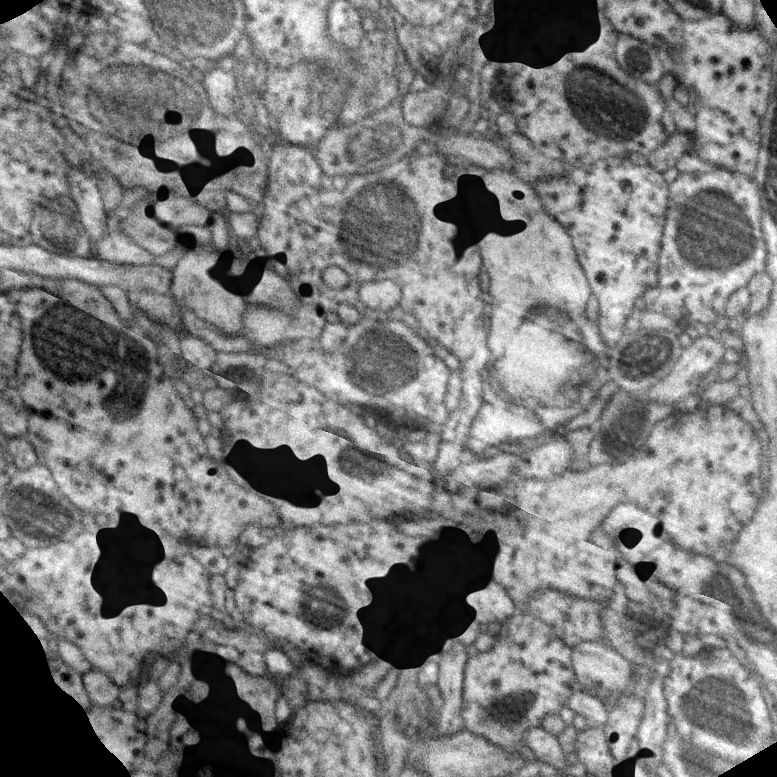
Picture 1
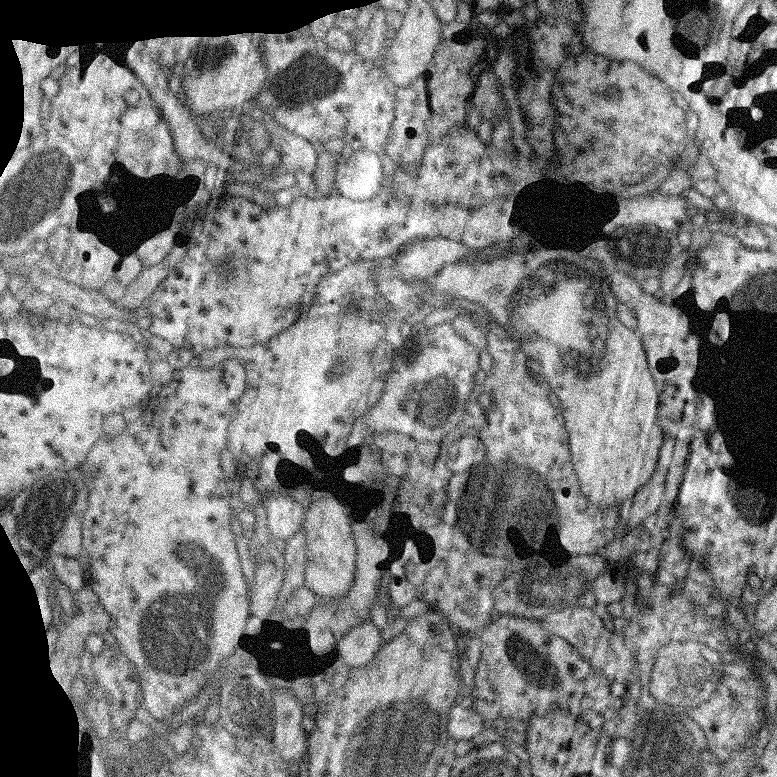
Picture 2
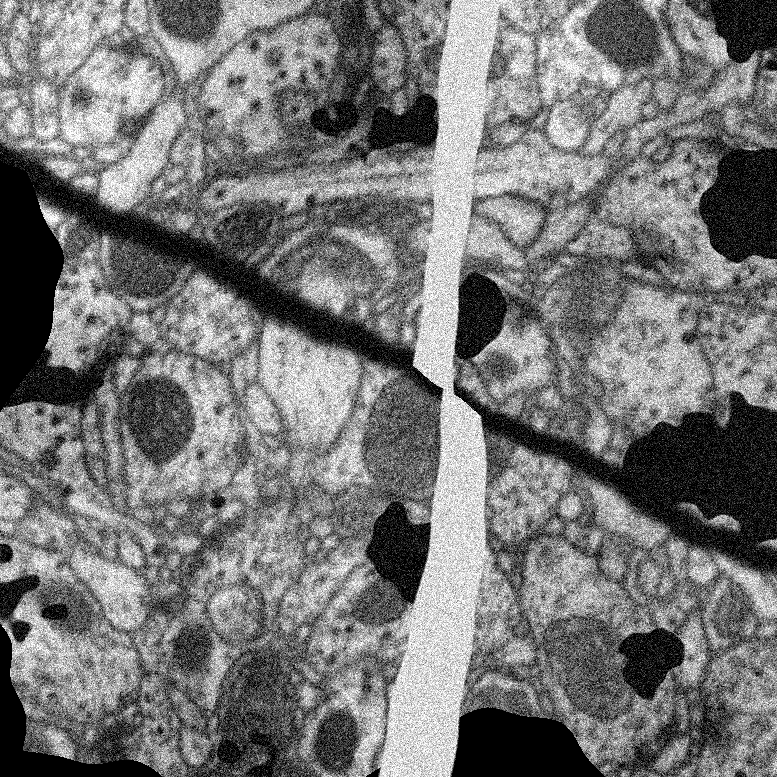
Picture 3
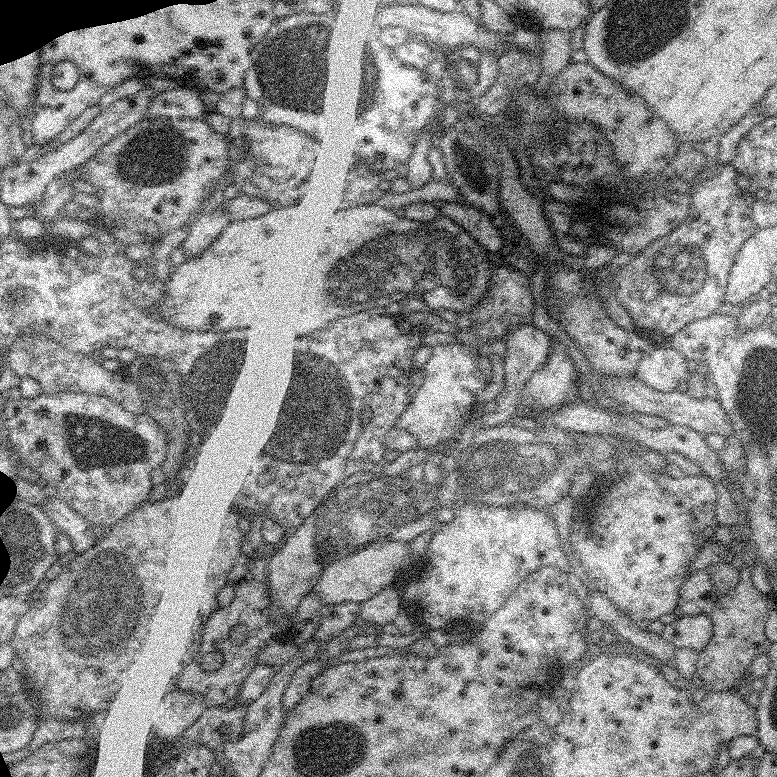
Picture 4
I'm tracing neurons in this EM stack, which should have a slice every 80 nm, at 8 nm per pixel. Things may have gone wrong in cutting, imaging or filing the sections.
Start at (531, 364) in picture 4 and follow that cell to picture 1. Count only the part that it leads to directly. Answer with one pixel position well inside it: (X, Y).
(547, 361)

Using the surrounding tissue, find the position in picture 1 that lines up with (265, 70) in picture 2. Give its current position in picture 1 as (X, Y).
(475, 743)

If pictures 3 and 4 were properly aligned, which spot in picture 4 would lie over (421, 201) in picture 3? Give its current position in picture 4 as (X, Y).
(540, 305)

